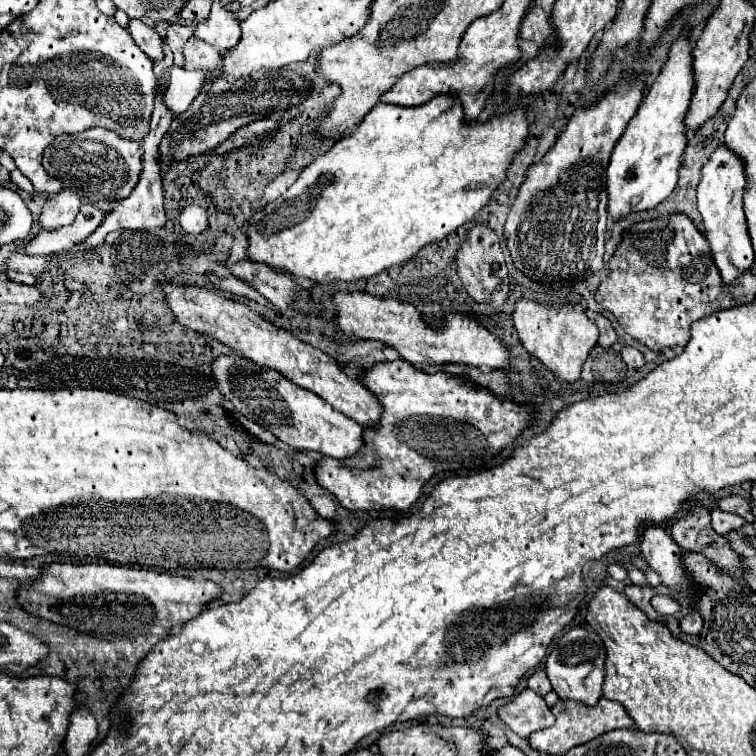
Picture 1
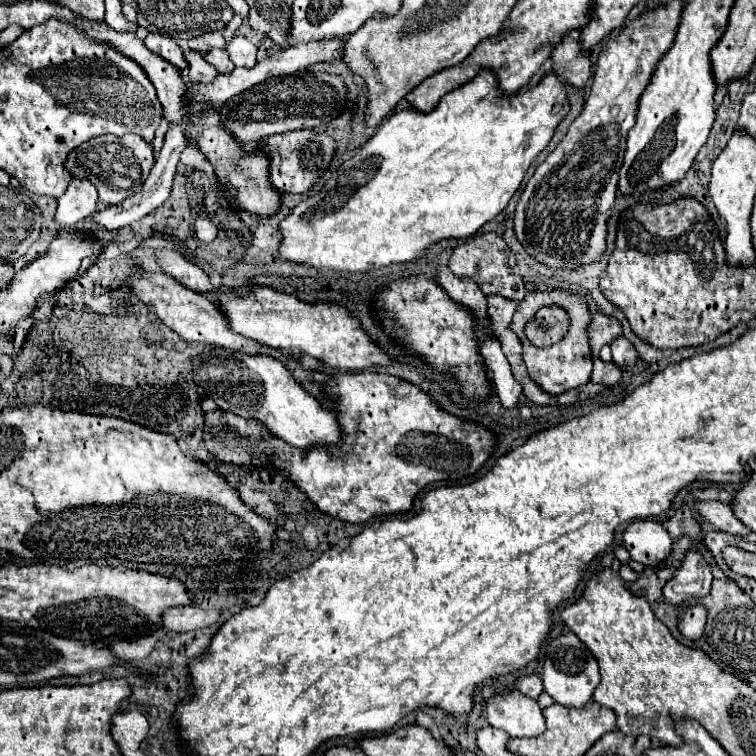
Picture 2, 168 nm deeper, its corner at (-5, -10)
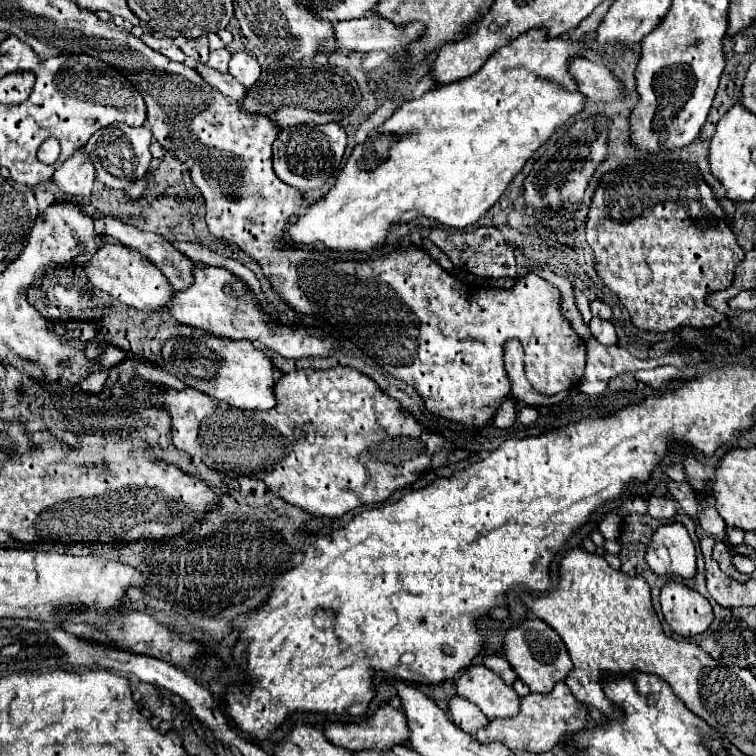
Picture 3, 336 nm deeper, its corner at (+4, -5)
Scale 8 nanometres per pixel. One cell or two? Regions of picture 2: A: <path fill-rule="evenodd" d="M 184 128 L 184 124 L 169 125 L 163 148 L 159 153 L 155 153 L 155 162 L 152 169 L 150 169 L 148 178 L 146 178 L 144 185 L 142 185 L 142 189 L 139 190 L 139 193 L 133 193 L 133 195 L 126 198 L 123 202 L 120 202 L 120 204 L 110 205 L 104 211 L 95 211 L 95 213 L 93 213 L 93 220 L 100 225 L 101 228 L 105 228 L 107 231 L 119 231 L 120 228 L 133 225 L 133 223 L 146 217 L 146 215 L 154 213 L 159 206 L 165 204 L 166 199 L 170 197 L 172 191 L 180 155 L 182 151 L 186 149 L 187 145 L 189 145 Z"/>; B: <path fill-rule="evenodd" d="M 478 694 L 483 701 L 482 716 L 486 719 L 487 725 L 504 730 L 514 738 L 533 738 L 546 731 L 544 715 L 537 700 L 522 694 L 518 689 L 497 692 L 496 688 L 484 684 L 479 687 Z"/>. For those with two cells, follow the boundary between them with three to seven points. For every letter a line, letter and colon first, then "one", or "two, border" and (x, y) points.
A: one
B: one

